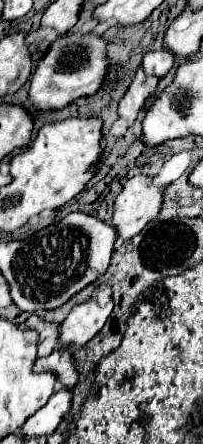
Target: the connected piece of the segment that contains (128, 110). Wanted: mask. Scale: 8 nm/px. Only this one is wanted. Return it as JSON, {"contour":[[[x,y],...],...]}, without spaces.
{"contour":[[[138,67],[132,85],[128,87],[128,91],[124,93],[124,97],[120,101],[120,111],[118,111],[120,117],[128,119],[128,123],[134,123],[136,117],[138,117],[138,113],[140,113],[140,109],[144,107],[144,103],[154,95],[158,81],[160,79],[156,75],[148,77],[144,73],[144,69]]]}

